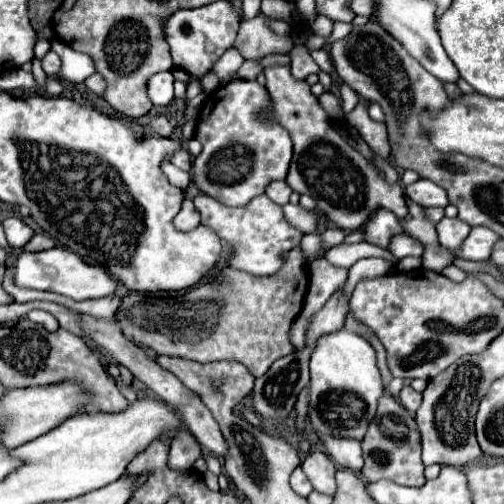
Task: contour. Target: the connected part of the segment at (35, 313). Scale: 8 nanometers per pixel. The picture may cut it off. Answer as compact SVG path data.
M32 310L30 312L30 320L32 322L36 322L36 324L42 324L46 330L50 330L50 332L54 332L58 326L58 320L50 314L50 312L46 312L46 310Z

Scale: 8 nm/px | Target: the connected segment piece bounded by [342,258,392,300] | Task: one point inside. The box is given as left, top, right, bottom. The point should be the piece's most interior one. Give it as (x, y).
(369, 267)

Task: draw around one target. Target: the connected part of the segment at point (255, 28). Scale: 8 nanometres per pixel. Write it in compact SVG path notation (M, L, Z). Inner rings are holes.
M261 14L242 21L233 45L245 60L258 59L270 54L289 54L294 43L289 35L279 36L267 25Z

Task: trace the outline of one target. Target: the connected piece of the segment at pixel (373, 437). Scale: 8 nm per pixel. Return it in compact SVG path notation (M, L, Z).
M384 394L378 404L378 412L368 426L368 432L362 440L364 450L364 468L362 476L368 482L376 482L380 478L390 478L402 486L422 486L424 478L424 464L422 464L422 446L420 446L420 432L416 426L414 416L392 396Z

